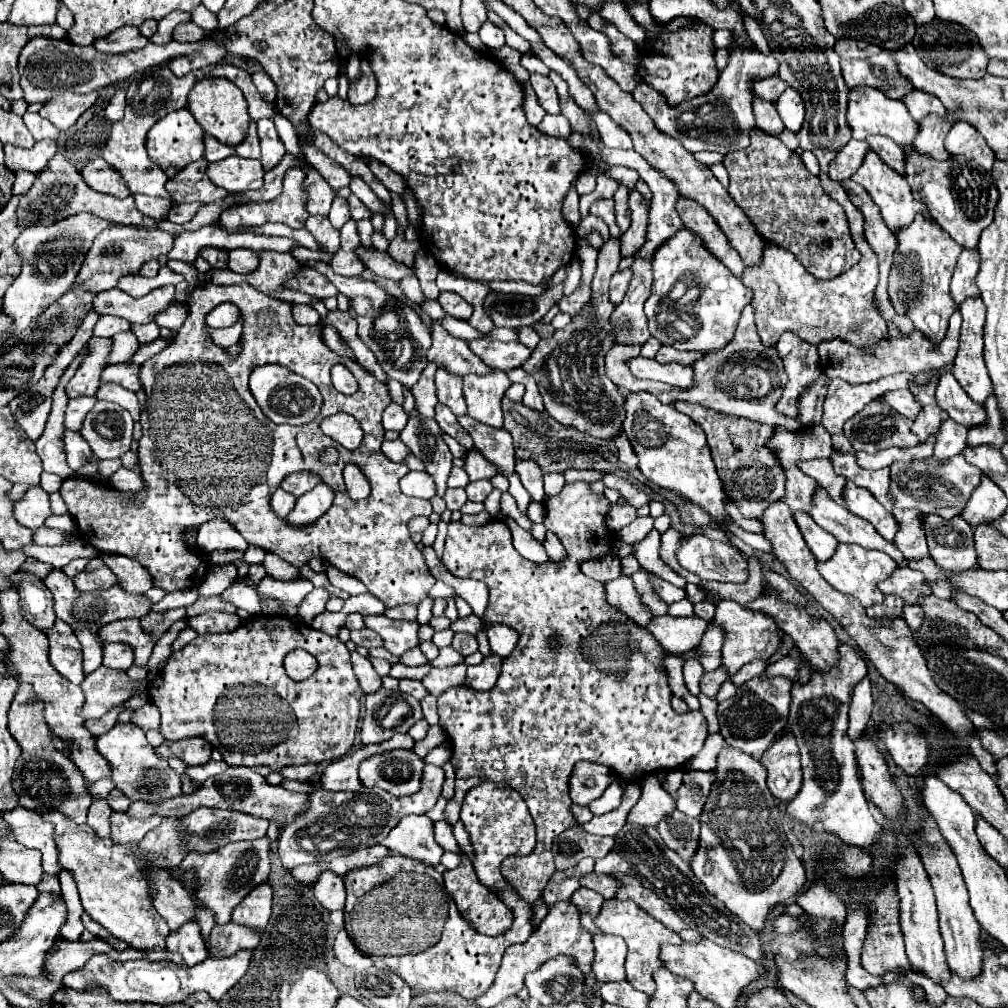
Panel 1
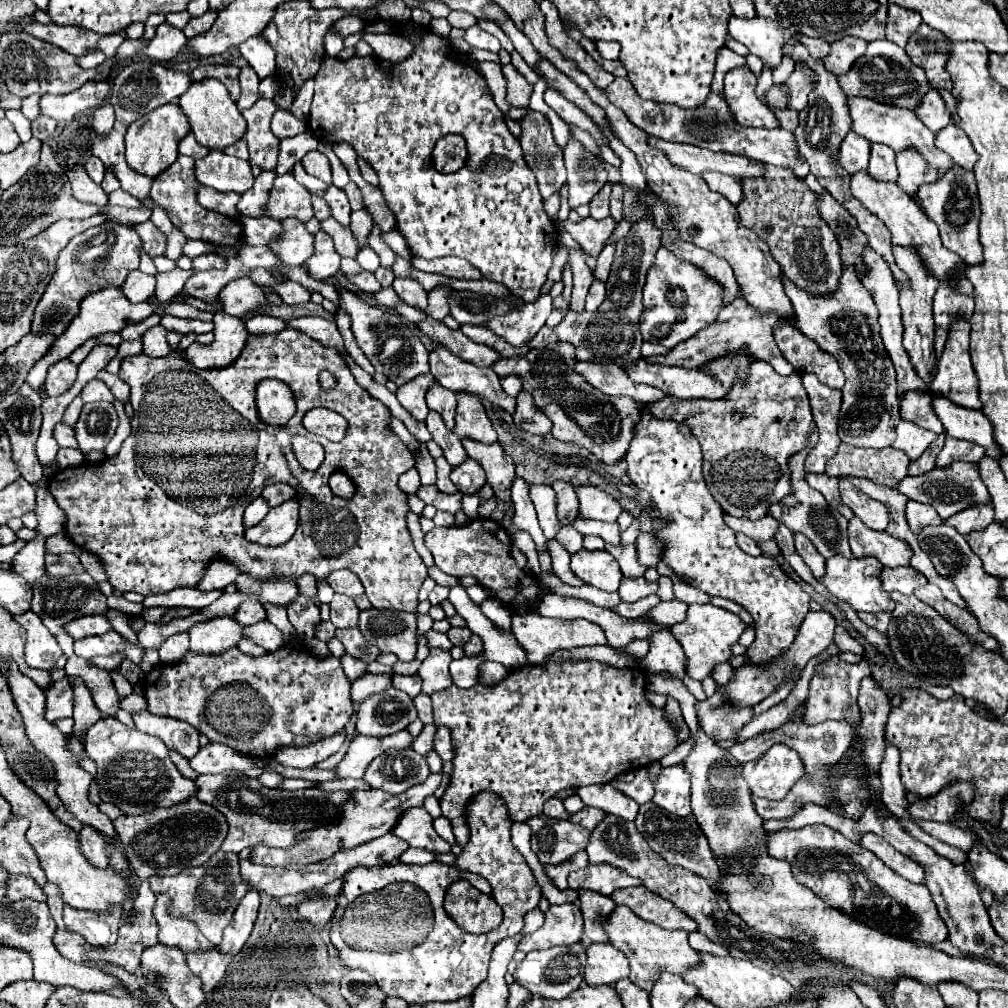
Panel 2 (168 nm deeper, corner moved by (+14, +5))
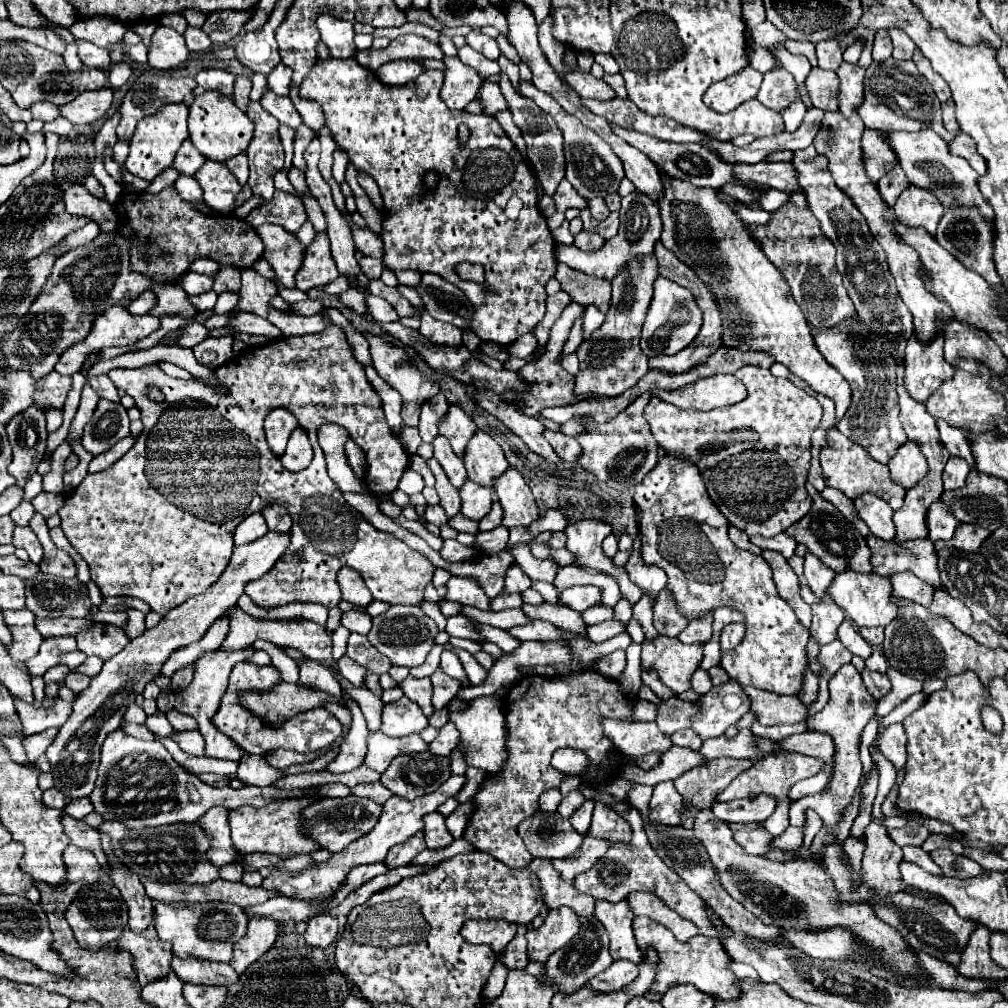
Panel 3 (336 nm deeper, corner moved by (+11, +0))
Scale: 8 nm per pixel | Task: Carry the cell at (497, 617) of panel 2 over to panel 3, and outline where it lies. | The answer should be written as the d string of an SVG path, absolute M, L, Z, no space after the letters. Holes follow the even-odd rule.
M453 576L447 582L447 600L457 600L467 606L475 606L481 610L489 610L491 600L483 594L483 588L469 576Z

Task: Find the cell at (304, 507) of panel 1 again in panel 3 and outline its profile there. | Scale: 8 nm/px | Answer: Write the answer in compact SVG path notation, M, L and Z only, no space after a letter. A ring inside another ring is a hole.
M267 532L263 538L251 544L235 546L229 566L209 590L205 590L195 598L189 598L185 604L171 610L167 616L163 616L163 620L155 628L145 630L139 638L131 640L119 654L115 654L105 662L103 670L95 678L91 678L89 688L83 690L79 698L75 698L69 720L59 728L55 742L47 748L51 774L55 780L55 788L59 792L67 794L69 798L83 798L93 792L97 768L99 768L101 744L109 732L121 726L123 714L131 704L131 694L133 696L141 694L145 686L161 674L161 666L175 650L201 640L207 628L227 608L237 604L245 584L261 578L267 570L271 570L273 564L279 560L279 556L287 550L287 546L289 546L289 534L275 534L275 532Z

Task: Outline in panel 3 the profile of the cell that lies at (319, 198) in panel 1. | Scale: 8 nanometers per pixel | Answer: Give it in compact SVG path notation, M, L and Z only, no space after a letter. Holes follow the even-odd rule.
M277 190L271 202L255 208L245 220L253 228L269 222L269 224L277 224L277 226L285 228L287 232L295 234L301 228L301 224L307 220L307 214L305 214L303 202L299 198L295 198L293 194L285 194L285 192Z

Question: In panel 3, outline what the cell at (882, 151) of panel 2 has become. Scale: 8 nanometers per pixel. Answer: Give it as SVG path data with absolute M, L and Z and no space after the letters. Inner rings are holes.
M893 168L889 174L885 174L881 180L879 180L879 192L883 196L883 200L893 206L899 198L899 194L903 190L907 190L909 182L907 182L907 176L901 168Z

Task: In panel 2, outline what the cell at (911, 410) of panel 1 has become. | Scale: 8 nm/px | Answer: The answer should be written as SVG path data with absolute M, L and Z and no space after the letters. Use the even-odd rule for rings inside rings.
M904 393L904 397L900 399L900 417L914 421L934 433L944 433L942 423L932 411L930 399L932 397L928 393Z

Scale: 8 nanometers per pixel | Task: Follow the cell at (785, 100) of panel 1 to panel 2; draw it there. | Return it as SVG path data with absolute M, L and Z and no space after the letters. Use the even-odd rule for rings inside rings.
M798 63L794 73L782 83L784 89L788 89L788 109L794 109L794 111L804 109L808 101L808 93L812 91L812 83L810 83L812 77L814 73L804 63Z

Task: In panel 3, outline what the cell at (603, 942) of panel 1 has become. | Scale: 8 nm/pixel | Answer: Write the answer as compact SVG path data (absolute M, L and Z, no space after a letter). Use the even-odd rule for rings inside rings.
M626 960L614 961L607 970L590 979L593 990L609 993L621 990L639 974L638 965Z

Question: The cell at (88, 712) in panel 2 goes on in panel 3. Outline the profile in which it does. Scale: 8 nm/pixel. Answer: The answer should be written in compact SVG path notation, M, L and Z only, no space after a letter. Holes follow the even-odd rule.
M71 672L67 678L65 678L65 684L75 692L75 694L81 694L85 688L87 688L87 682L91 678L85 676L85 674L79 674L79 672Z

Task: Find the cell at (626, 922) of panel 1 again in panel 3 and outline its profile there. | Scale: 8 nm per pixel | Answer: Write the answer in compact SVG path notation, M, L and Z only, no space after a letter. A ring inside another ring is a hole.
M637 916L633 920L633 928L635 928L635 938L637 938L639 946L641 948L653 946L659 952L661 968L665 968L663 984L659 988L653 986L651 992L647 992L647 996L645 996L647 1000L659 1002L661 996L671 986L679 986L679 984L693 984L697 990L701 990L701 992L705 992L709 996L721 998L721 1000L735 1000L735 998L739 998L739 986L735 986L735 982L739 982L739 980L733 974L733 970L729 968L729 964L733 960L731 960L731 956L727 954L727 950L723 948L723 944L717 938L705 938L705 936L697 934L689 942L681 944L681 942L677 942L673 938L673 934L665 926L649 920L647 916Z

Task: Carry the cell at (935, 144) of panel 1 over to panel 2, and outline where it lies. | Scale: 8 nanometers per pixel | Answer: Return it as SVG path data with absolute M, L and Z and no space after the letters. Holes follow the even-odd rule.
M904 149L904 153L896 153L896 163L900 171L898 185L912 197L922 183L932 183L940 177L938 171L934 171L928 161L916 153L916 149Z

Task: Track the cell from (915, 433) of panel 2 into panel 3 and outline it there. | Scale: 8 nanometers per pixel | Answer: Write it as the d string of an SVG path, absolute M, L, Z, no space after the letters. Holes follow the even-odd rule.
M911 440L899 448L899 452L889 460L887 466L891 470L891 480L895 480L895 484L903 486L905 490L927 476L927 460L919 446L915 446L915 442Z

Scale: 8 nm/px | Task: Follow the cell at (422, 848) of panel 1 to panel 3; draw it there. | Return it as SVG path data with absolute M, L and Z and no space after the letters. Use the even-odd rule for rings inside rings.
M431 812L431 814L425 814L425 842L427 842L427 848L443 848L443 846L449 846L453 842L451 838L451 832L447 830L445 826L445 816L439 814L439 812Z

